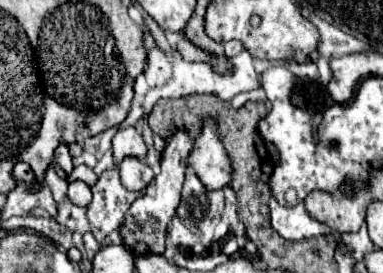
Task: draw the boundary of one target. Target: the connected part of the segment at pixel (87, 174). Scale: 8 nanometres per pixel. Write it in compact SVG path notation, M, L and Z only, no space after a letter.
M78 165L75 166L73 171L67 176L67 181L70 183L71 181L79 179L92 187L98 181L98 176L94 173L93 169L89 169L87 165Z

